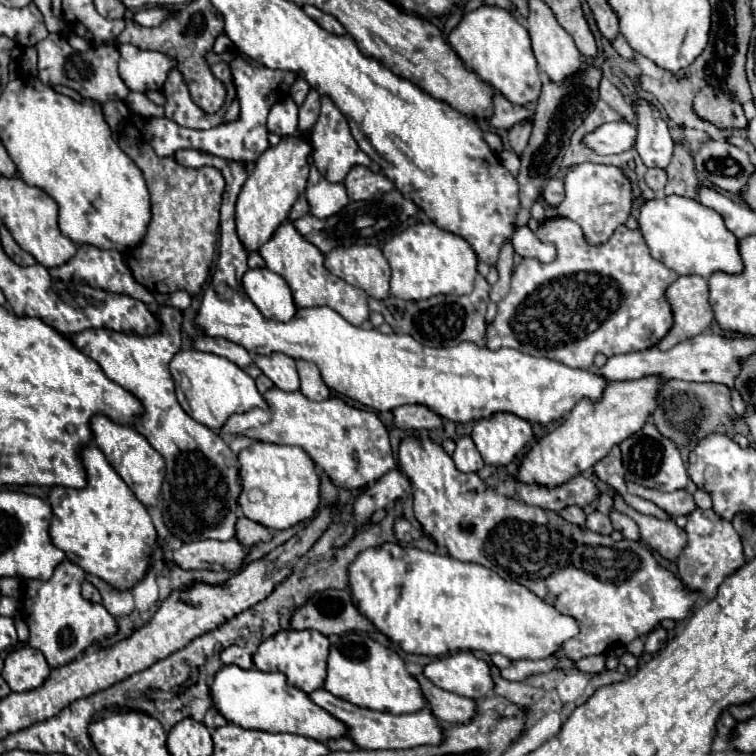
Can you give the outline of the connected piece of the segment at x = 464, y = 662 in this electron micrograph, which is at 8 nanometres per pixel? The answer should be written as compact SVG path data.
M453 654L425 666L425 676L439 688L479 700L493 690L491 664L473 654Z

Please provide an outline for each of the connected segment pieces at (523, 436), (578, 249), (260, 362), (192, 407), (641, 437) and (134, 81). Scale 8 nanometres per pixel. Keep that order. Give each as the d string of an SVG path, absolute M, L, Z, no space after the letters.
M491 414L491 418L481 418L475 422L475 428L471 432L471 438L477 450L481 452L485 464L491 464L491 466L509 464L517 456L517 452L531 440L531 436L533 436L531 424L515 414Z
M549 218L535 230L541 242L551 242L557 248L557 256L551 264L541 264L533 258L525 258L511 276L509 294L497 304L497 316L487 324L487 348L513 348L529 356L543 356L563 362L571 368L591 368L597 352L607 358L617 354L631 354L655 346L673 326L673 312L667 302L667 288L679 278L673 270L651 258L643 234L639 228L631 230L619 226L613 236L599 246L591 246L577 222L569 218Z
M275 352L271 356L253 356L253 360L263 370L263 374L273 380L273 384L279 390L285 392L299 390L299 374L297 374L295 358Z
M183 350L175 354L169 368L177 383L177 396L179 396L179 404L183 406L183 410L193 420L197 420L199 424L211 430L221 430L231 414L249 412L255 406L263 410L267 408L267 402L259 394L255 380L245 370L229 362L227 358L199 352L199 350Z
M645 422L645 426L641 430L637 430L633 436L623 440L619 446L623 452L625 480L635 482L645 488L655 488L661 492L675 492L675 490L681 490L687 486L689 474L681 460L679 450L675 448L675 444L671 440L661 436L659 430L651 422Z
M121 44L119 54L119 74L129 90L161 90L167 74L175 68L175 62L157 50L139 50L137 46Z

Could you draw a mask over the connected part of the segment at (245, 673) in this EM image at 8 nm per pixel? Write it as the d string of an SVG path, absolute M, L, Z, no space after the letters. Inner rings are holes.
M223 666L211 684L211 696L215 708L241 728L265 730L265 732L293 732L319 742L329 742L333 738L347 736L347 726L335 716L327 714L321 706L311 702L303 690L287 686L287 678L279 672L261 672L257 668L243 670L239 666Z

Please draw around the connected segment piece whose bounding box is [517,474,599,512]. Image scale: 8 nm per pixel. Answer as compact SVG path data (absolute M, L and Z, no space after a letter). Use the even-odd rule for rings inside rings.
M583 474L571 478L567 484L557 488L543 488L517 482L517 496L529 504L539 506L543 510L561 512L565 506L587 506L599 498L599 488L593 480L585 478Z

